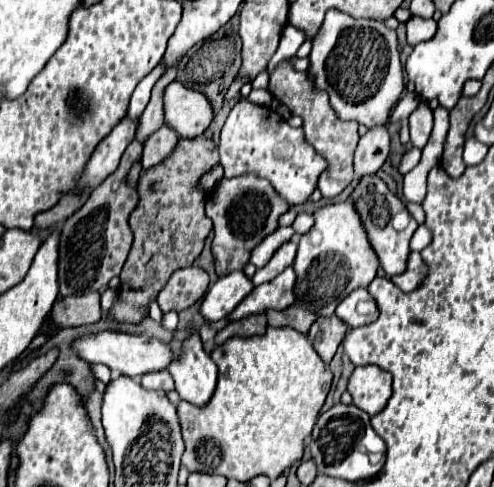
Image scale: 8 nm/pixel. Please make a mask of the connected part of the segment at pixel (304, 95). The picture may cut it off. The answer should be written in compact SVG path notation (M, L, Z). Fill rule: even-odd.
M282 61L276 67L276 71L270 75L268 89L278 101L282 101L292 111L292 115L302 117L302 121L304 121L302 129L304 129L306 141L328 161L326 171L318 179L318 189L322 191L322 195L332 199L338 193L342 193L346 189L346 185L350 185L350 181L354 179L352 157L354 157L354 149L358 143L358 123L338 119L334 115L334 109L328 103L328 95L324 91L314 91L308 75L288 67L286 61Z

